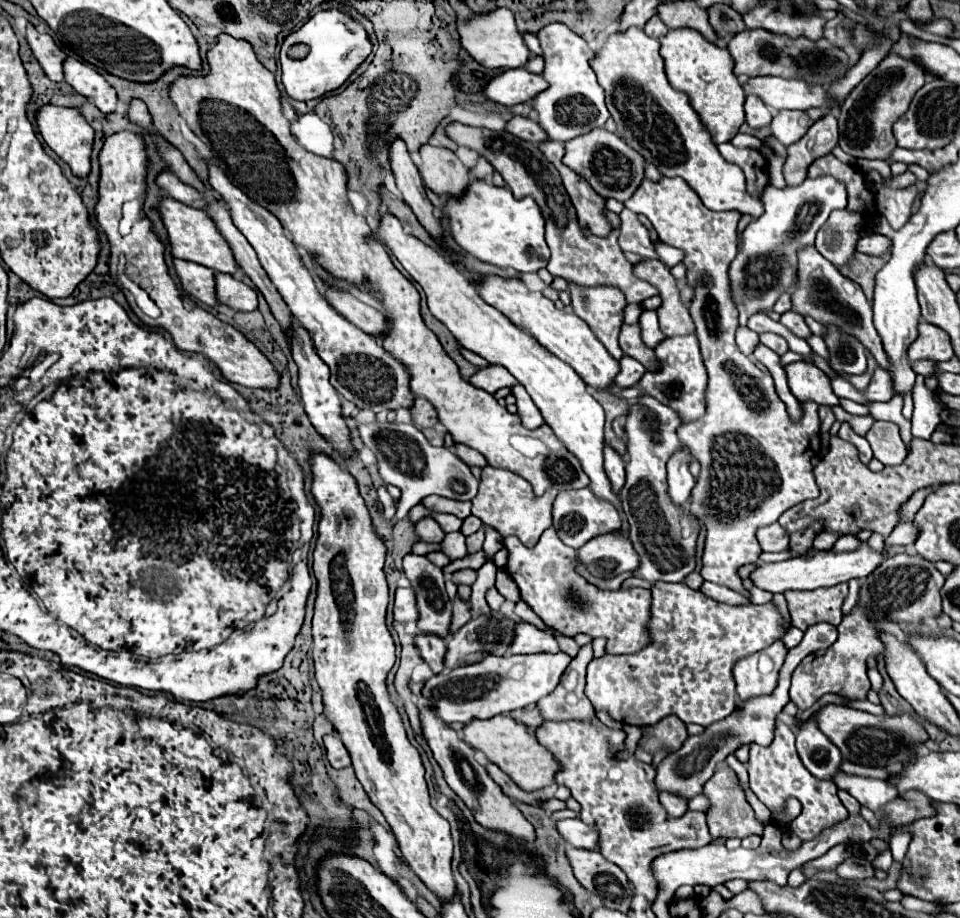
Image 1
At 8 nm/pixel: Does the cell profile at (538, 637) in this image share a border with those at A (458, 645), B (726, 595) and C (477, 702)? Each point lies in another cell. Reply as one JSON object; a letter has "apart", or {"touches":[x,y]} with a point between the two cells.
{"A":{"touches":[512,636]},"B":"apart","C":{"touches":[535,652]}}

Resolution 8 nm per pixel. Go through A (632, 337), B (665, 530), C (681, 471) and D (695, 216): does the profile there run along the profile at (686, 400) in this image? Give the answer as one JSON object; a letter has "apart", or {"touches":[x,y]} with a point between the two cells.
{"A":{"touches":[654,356]},"B":{"touches":[665,405]},"C":"apart","D":{"touches":[706,384]}}

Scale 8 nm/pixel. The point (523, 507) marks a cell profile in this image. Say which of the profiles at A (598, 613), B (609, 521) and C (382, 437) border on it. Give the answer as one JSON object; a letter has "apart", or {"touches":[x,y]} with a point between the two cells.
{"A":{"touches":[523,543]},"B":{"touches":[551,508]},"C":{"touches":[476,492]}}

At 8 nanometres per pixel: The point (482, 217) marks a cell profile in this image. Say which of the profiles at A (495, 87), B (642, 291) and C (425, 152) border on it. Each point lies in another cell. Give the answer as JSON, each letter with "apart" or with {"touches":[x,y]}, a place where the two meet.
{"A":"apart","B":{"touches":[540,213]},"C":{"touches":[461,193]}}

